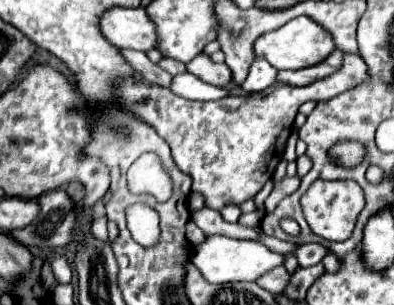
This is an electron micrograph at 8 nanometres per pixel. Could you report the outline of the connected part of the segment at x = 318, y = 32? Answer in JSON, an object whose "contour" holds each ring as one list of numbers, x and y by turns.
{"contour":[[307,16,293,18,285,26,277,28,273,32,261,34,261,38,257,38,253,42,255,56,265,58,277,70,301,70,301,68,307,68,307,66,315,66,317,62,327,58,333,52,333,48,335,46,333,46,331,36]]}

